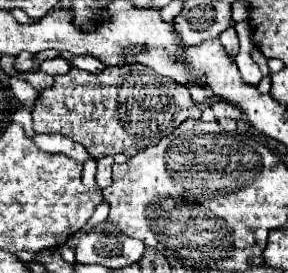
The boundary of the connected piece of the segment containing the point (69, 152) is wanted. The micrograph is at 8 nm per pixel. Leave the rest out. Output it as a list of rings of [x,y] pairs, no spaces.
[[[56,133],[36,135],[36,137],[34,137],[34,143],[36,143],[40,149],[48,151],[48,153],[62,153],[62,155],[66,155],[66,157],[70,157],[70,159],[76,159],[78,163],[84,163],[84,161],[90,159],[90,155],[88,155],[88,151],[84,149],[84,145],[72,141],[72,139],[64,137],[64,135],[56,135]]]

